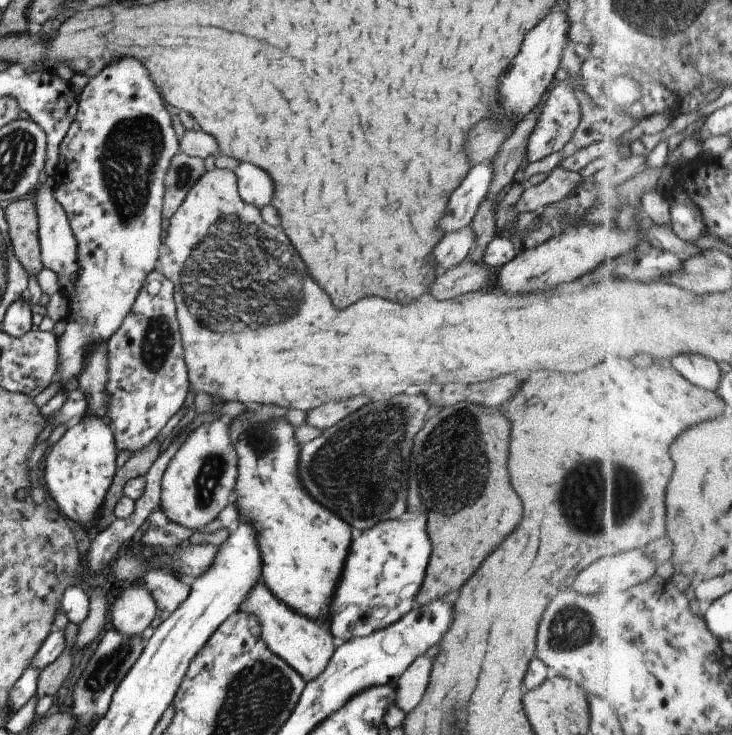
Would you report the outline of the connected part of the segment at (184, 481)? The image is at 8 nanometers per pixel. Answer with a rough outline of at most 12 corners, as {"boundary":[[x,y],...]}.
{"boundary":[[230,421],[192,431],[161,481],[164,515],[202,531],[231,502]]}

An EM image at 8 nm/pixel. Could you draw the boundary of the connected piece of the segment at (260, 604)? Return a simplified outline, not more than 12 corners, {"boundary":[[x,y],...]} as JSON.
{"boundary":[[263,580],[239,610],[257,617],[266,647],[304,681],[336,646],[328,624],[287,608]]}

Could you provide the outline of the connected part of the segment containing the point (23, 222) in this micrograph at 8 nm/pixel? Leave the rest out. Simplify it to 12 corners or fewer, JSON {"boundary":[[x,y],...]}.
{"boundary":[[3,205],[16,259],[27,274],[41,262],[35,205]]}

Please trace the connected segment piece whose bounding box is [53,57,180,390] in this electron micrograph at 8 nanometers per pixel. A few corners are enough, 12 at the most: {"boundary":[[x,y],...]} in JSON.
{"boundary":[[146,68],[90,78],[54,199],[77,243],[61,390],[155,271],[180,151]]}

